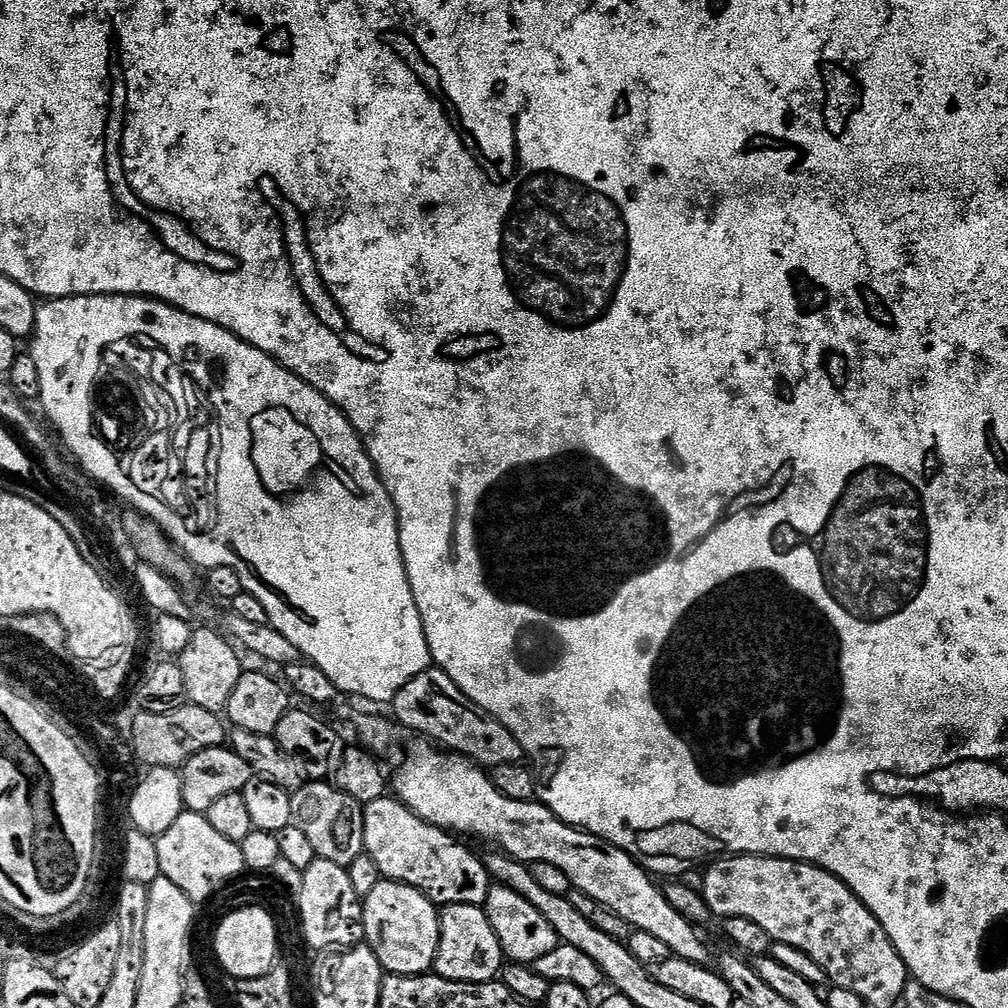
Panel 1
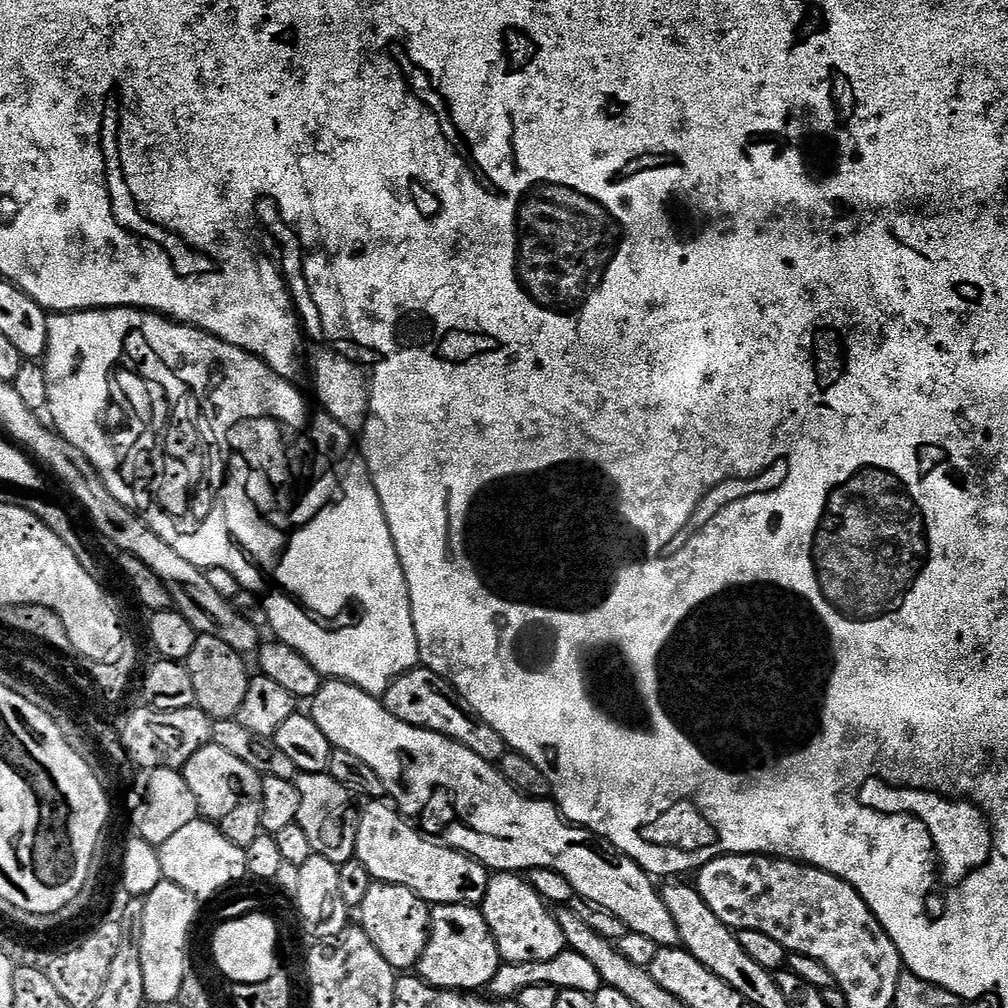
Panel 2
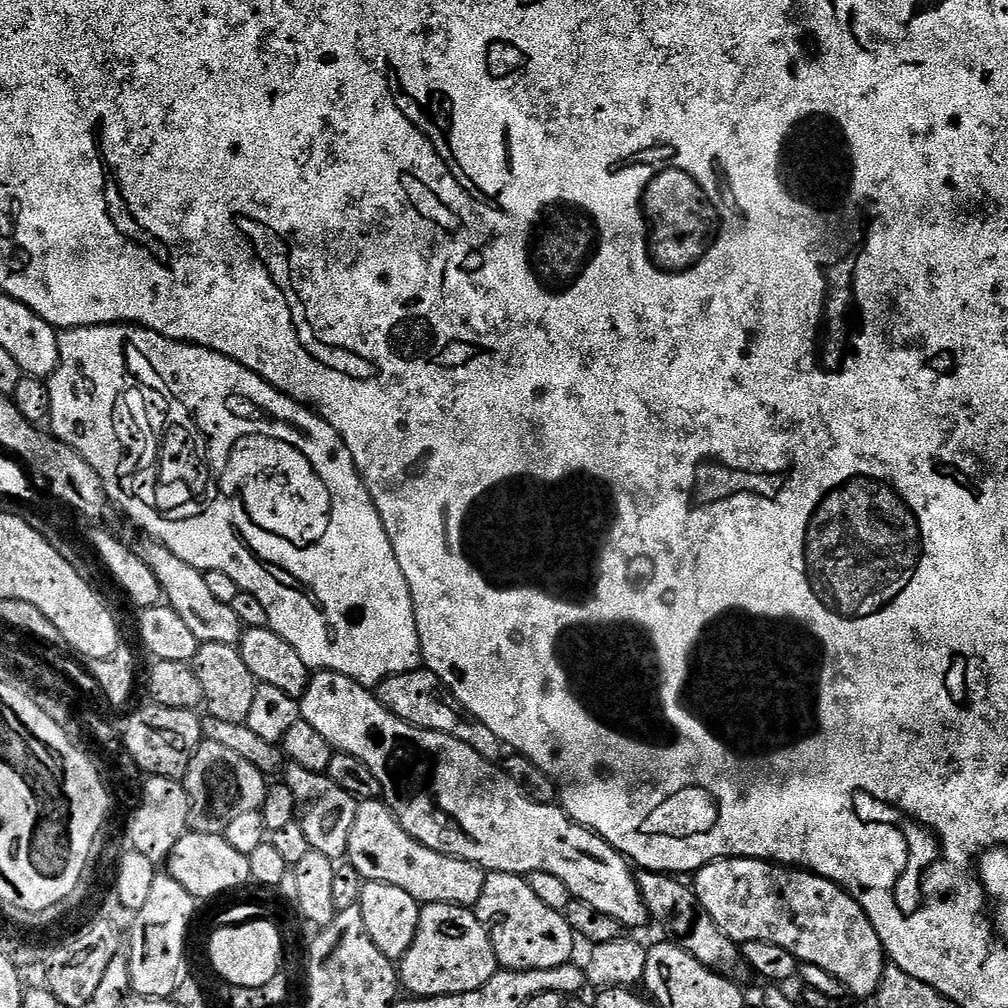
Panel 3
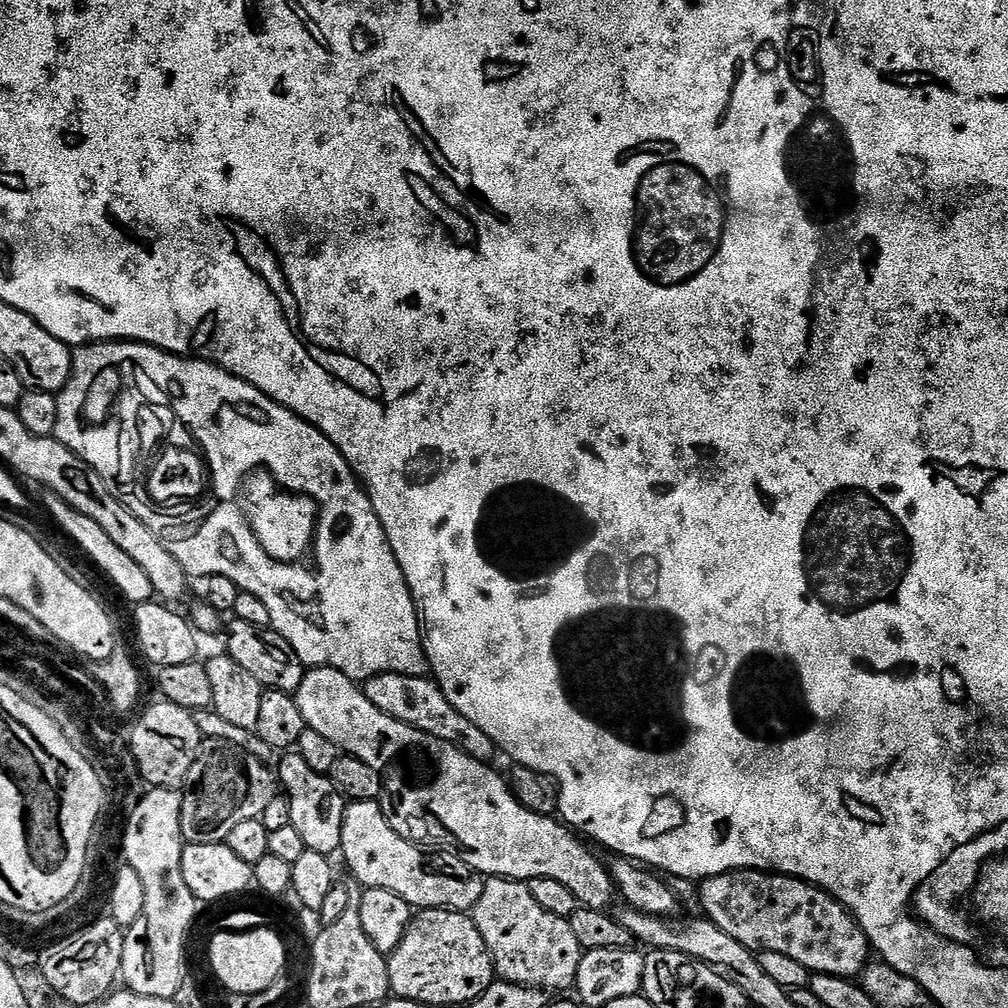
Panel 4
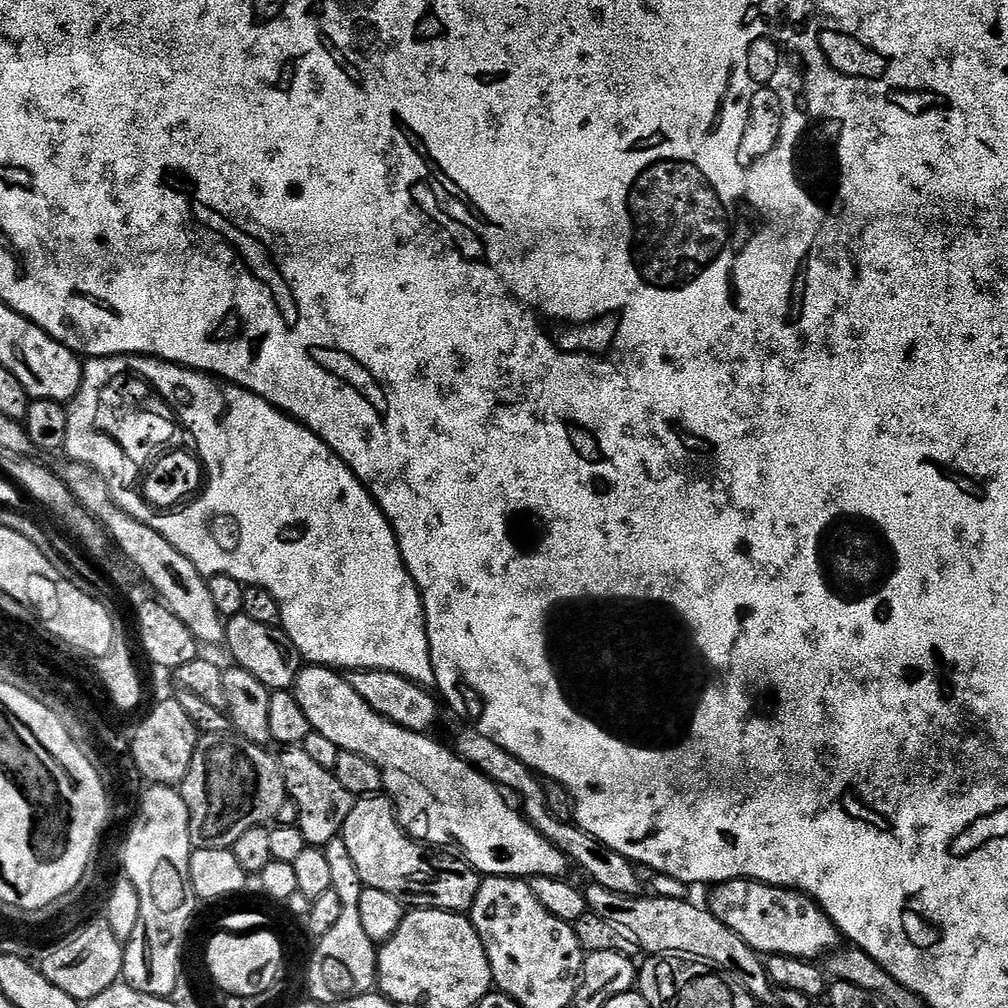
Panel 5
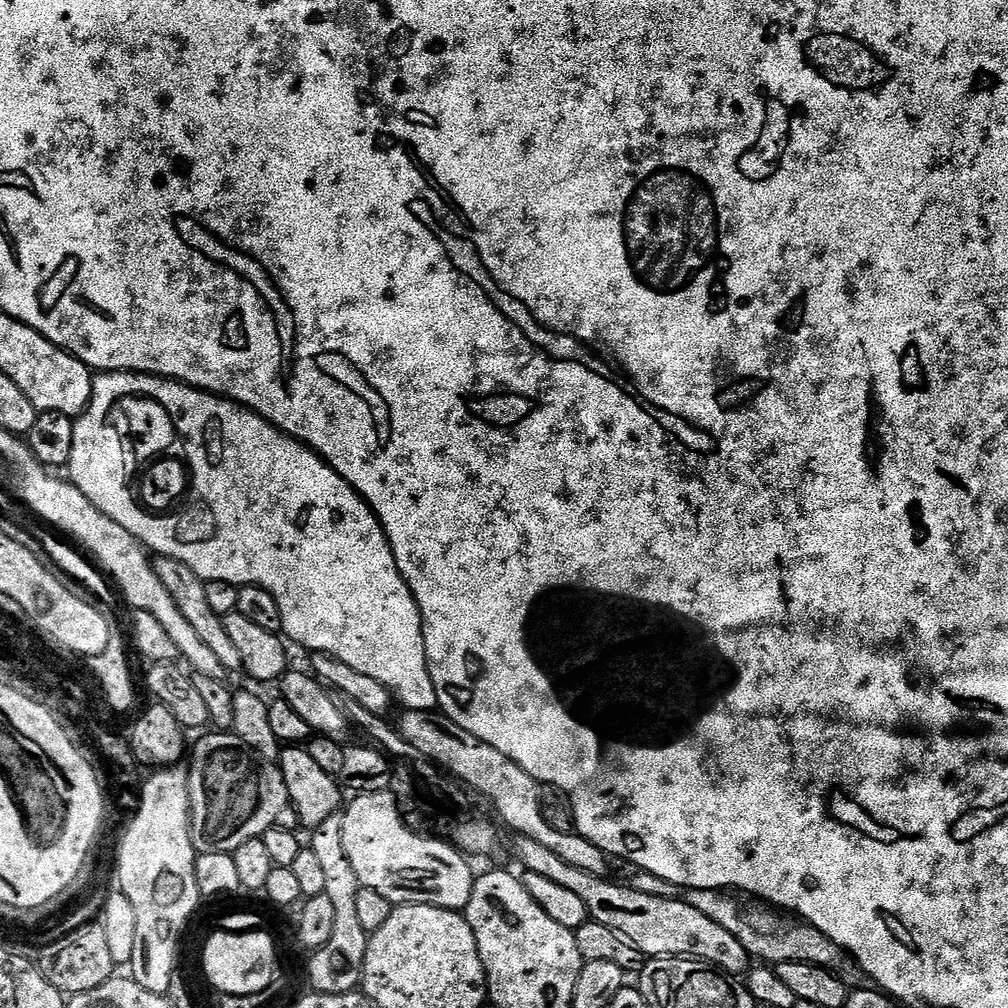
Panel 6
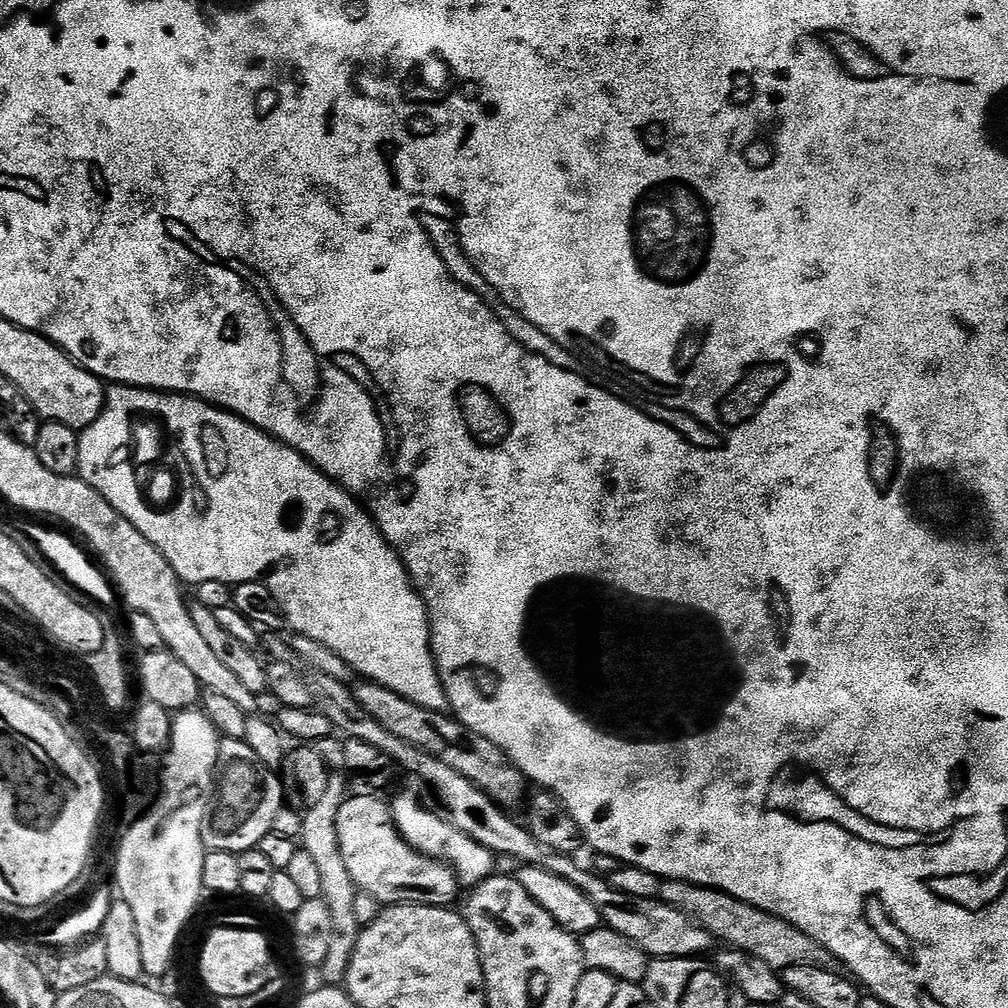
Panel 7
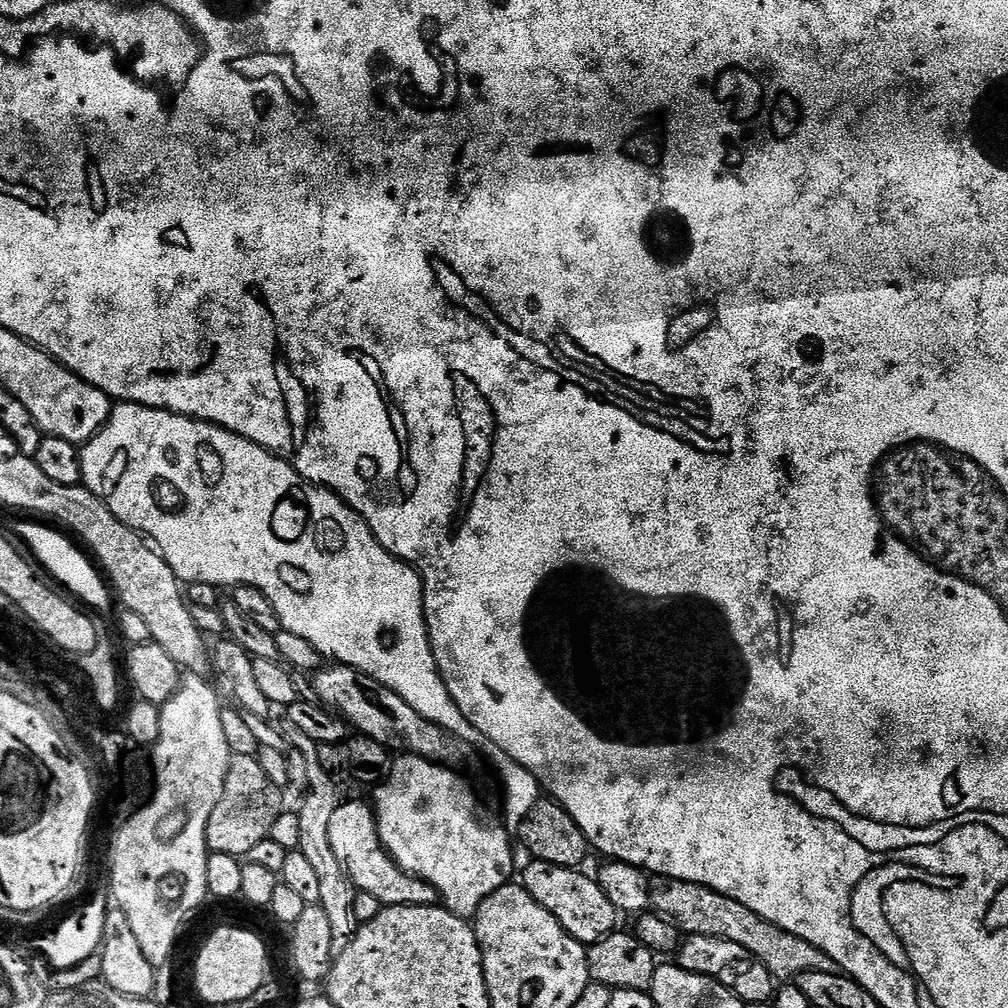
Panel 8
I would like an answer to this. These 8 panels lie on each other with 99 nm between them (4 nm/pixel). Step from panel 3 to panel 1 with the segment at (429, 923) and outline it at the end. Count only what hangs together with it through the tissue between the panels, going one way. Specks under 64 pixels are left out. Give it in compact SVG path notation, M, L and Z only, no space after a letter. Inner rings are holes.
M449 904L440 912L440 941L435 975L467 984L487 984L501 975L506 963L498 934L490 926L488 913L479 904Z

